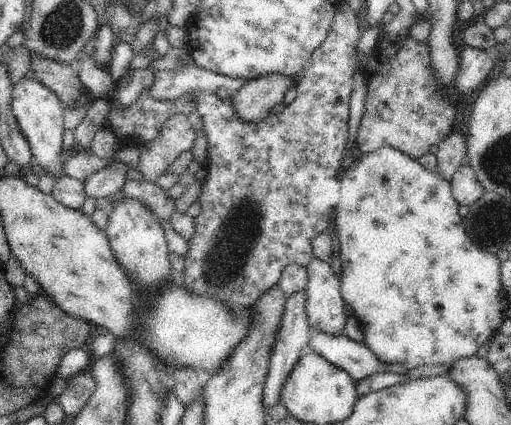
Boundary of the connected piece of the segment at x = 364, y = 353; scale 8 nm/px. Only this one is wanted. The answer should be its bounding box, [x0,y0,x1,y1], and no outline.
[307,331,388,383]

